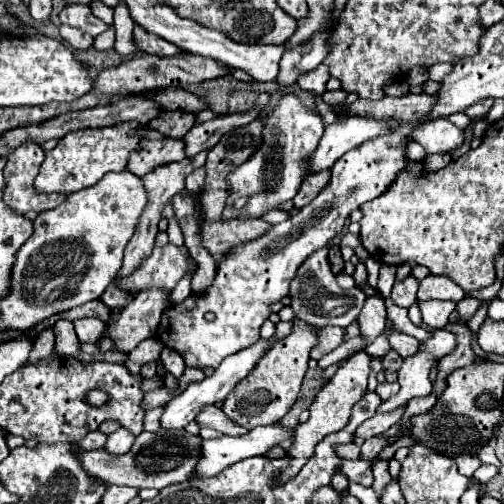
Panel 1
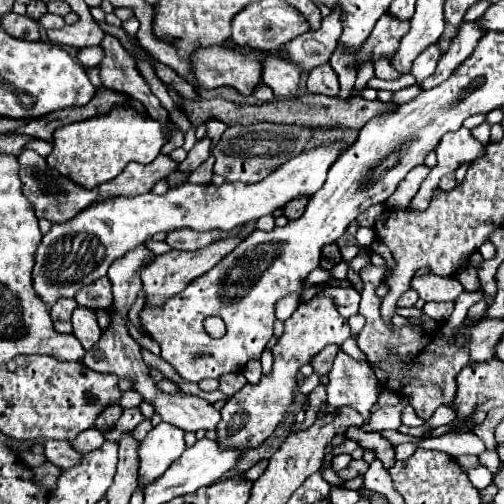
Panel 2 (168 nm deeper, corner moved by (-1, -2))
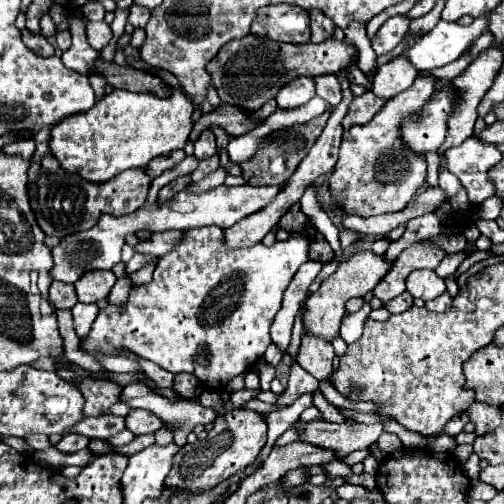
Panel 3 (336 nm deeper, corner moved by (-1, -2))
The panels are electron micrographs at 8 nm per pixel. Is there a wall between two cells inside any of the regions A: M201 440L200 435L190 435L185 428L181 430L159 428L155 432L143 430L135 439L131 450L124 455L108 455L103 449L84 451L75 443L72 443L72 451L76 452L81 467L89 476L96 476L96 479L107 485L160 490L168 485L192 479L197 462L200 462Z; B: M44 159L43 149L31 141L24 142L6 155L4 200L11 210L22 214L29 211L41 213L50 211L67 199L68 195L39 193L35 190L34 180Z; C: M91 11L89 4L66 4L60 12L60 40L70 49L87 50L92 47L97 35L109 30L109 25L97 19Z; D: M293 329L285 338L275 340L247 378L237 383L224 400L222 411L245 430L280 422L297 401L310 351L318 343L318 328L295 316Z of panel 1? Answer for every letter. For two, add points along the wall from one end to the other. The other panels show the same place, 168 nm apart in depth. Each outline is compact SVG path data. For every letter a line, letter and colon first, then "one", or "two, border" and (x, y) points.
A: one
B: one
C: two, border (60, 24), (69, 24), (81, 28), (93, 38)
D: one

